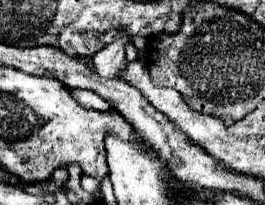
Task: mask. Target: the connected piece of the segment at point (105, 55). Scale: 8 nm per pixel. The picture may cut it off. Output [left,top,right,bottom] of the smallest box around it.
[93,33,131,77]

